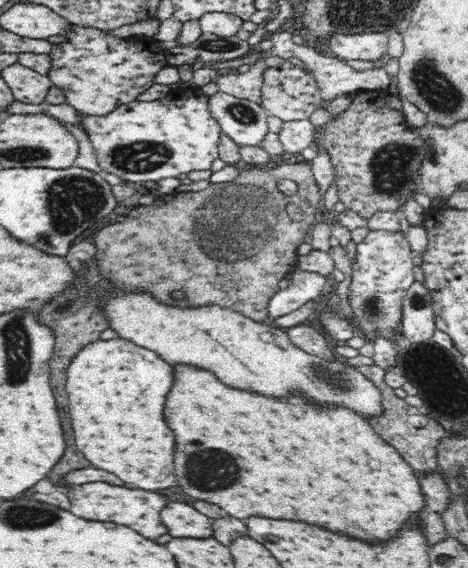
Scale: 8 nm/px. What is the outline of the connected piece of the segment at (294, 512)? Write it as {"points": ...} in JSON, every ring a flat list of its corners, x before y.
{"points":[[179,367,179,383,173,385,169,391,169,397,165,401,165,419,169,427,175,431,175,453,181,455,195,455,199,453,201,457,177,457,175,459,175,477,177,485,183,492,199,501,219,505,226,515,244,520,245,517,267,517,267,519,285,519,285,521,303,521,311,525,319,525,323,529,329,529,333,533,343,533,367,543,377,543,377,541,387,541,397,537,399,529,405,527,405,523,417,521,420,515,426,510,426,501,418,476,413,468,407,464,404,457,385,440,377,435,365,418,355,414,349,408,335,406,329,409,315,409,313,405,307,405,301,397,291,397,291,399,265,399,263,395,259,397,257,393,245,393,237,391,231,387,225,387,217,377,209,375,207,371,199,371,193,367]]}

